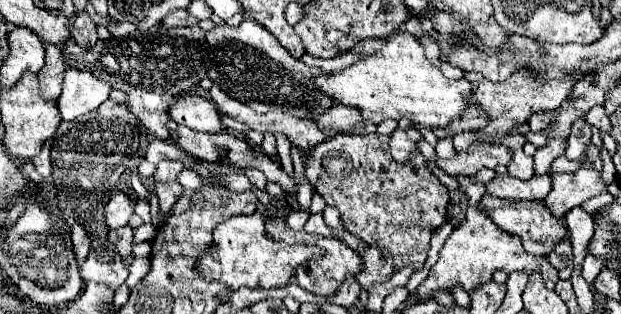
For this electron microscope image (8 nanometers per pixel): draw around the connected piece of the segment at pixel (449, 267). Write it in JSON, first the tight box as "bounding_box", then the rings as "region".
{"bounding_box":[418,175,558,297],"region":[[[458,175],[456,179],[460,183],[458,189],[466,195],[466,217],[462,223],[454,227],[454,231],[446,239],[444,247],[440,249],[438,261],[430,269],[428,279],[418,287],[418,295],[430,297],[436,289],[450,289],[456,283],[460,283],[466,291],[472,291],[476,285],[490,281],[496,269],[504,269],[506,273],[538,271],[544,277],[546,287],[554,289],[554,285],[558,283],[558,271],[554,271],[550,261],[546,257],[534,257],[526,253],[522,247],[522,241],[516,235],[502,231],[500,227],[496,227],[496,223],[490,223],[490,217],[480,209],[482,195],[488,193],[486,187],[482,183],[474,183],[470,177],[464,177],[464,175]]]}

